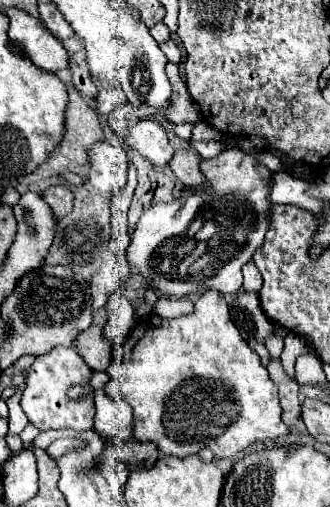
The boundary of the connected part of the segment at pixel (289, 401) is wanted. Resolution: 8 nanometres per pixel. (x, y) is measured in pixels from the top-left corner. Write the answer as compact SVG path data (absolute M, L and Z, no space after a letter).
M270 358L268 372L280 390L280 406L284 410L282 412L284 424L296 426L296 422L300 418L300 386L298 386L298 382L284 372L282 362L278 358Z

